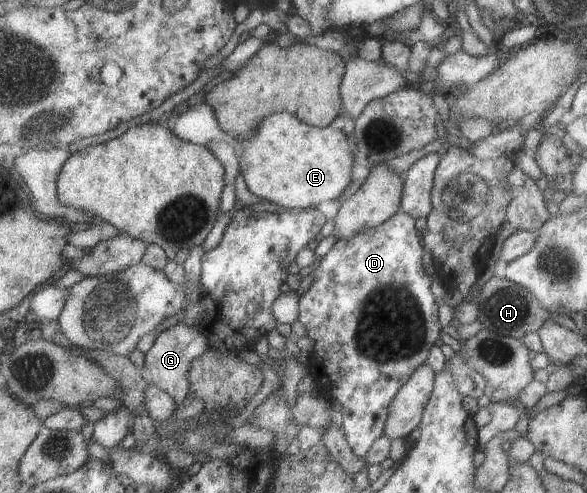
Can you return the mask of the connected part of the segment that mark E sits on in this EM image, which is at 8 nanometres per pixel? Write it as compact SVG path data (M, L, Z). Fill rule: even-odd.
M289 111L270 115L268 119L264 118L264 123L260 123L254 138L238 141L243 148L242 156L239 159L246 186L251 193L262 200L274 202L286 210L316 208L316 205L320 205L322 201L338 199L346 191L346 187L352 183L355 150L350 151L348 136L340 129L339 124L328 127L308 125Z

